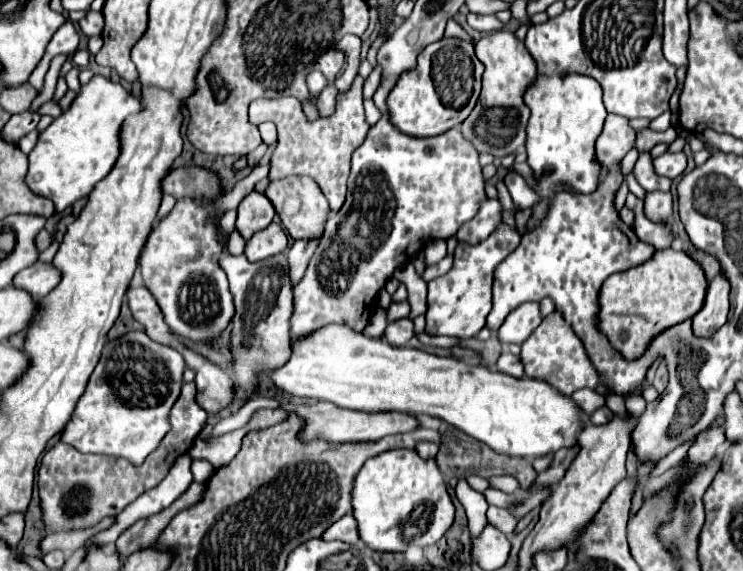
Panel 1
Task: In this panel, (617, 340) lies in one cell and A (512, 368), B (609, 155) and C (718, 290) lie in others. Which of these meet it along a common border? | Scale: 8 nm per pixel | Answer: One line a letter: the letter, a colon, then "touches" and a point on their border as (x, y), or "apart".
A: apart
B: touches (599, 307)
C: touches (703, 301)

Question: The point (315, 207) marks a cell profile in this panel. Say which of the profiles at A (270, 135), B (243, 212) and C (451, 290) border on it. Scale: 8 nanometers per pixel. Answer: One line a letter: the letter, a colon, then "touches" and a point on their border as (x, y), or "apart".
A: apart
B: touches (270, 202)
C: apart

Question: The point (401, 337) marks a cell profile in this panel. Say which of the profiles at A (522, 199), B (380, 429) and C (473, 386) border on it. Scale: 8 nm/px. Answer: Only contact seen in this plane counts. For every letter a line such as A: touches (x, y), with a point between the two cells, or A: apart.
A: apart
B: apart
C: touches (393, 345)

